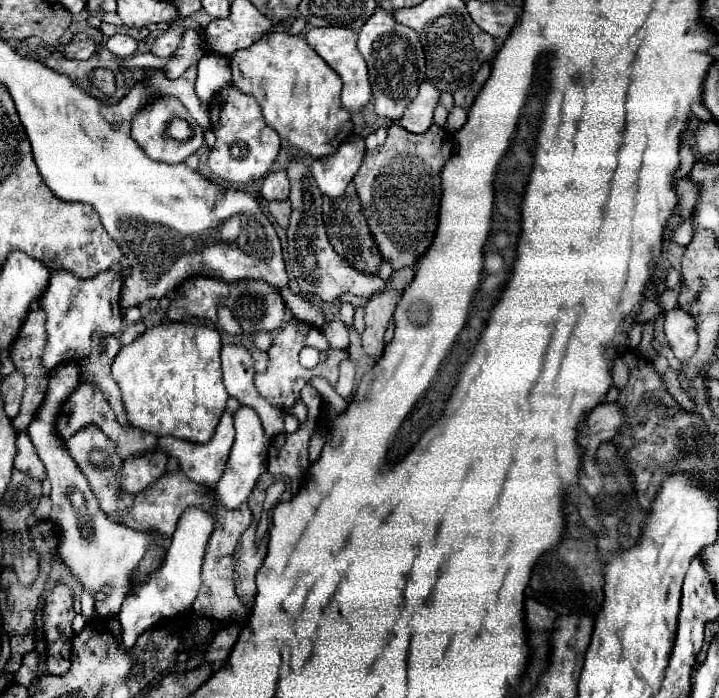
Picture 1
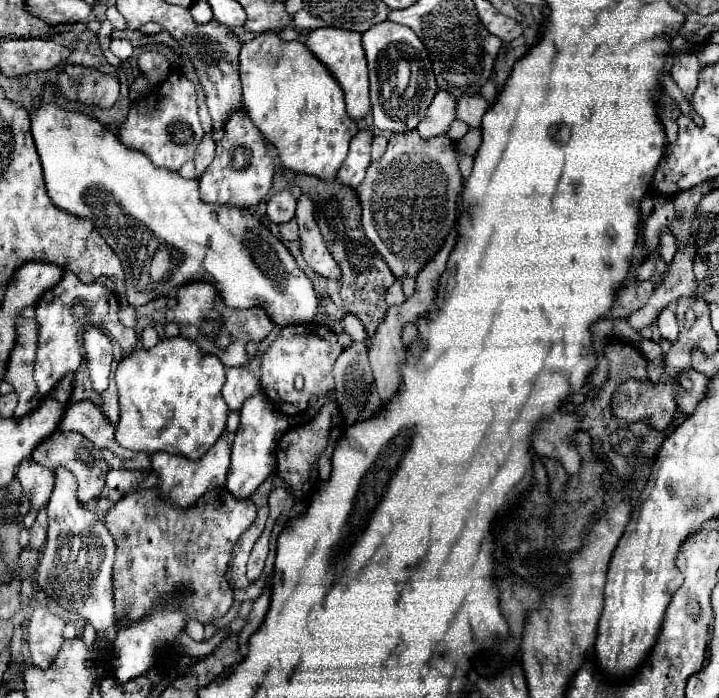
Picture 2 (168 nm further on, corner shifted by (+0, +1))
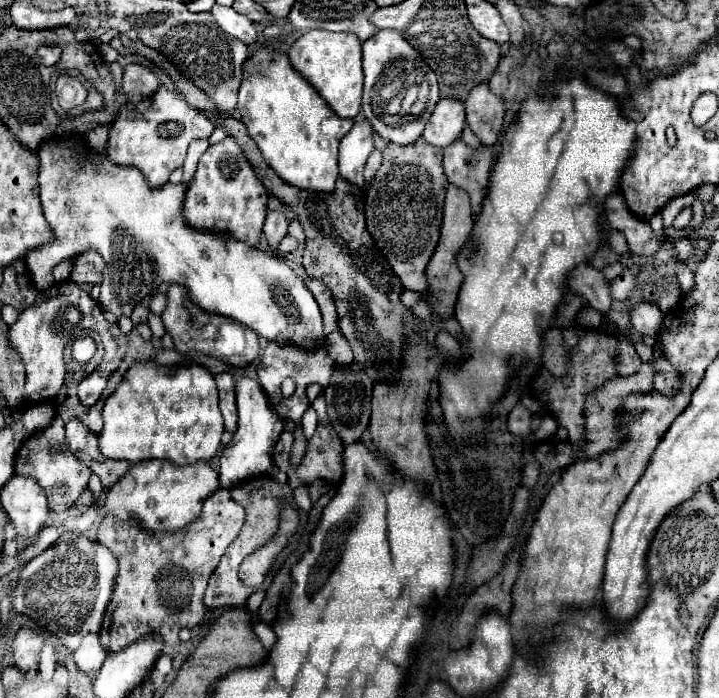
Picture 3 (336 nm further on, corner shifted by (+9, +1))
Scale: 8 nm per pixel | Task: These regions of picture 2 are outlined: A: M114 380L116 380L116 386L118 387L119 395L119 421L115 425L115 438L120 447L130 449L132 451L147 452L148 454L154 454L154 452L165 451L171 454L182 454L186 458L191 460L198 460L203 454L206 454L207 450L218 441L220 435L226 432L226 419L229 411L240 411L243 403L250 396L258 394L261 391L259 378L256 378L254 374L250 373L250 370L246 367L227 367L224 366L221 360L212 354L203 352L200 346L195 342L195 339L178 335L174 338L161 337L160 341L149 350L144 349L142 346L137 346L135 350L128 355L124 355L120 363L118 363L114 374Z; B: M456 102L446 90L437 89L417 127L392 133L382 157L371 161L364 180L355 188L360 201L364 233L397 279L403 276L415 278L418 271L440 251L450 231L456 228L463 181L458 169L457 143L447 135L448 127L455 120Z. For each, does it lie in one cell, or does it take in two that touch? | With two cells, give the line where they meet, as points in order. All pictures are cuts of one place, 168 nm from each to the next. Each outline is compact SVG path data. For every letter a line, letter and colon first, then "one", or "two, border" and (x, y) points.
A: two, border (227, 367), (220, 390), (221, 396), (229, 410)
B: two, border (415, 128), (423, 137), (432, 137), (440, 133), (446, 133)

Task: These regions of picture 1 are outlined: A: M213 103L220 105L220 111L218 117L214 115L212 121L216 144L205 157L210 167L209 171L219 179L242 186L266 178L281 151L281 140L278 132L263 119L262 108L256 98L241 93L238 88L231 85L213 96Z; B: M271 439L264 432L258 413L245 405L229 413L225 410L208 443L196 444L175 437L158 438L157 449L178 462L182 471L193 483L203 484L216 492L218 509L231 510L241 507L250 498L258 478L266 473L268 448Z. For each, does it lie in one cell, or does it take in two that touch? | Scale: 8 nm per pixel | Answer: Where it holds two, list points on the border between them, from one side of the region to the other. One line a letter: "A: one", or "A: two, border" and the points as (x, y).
A: one
B: two, border (233, 414), (234, 439), (223, 472), (215, 488)

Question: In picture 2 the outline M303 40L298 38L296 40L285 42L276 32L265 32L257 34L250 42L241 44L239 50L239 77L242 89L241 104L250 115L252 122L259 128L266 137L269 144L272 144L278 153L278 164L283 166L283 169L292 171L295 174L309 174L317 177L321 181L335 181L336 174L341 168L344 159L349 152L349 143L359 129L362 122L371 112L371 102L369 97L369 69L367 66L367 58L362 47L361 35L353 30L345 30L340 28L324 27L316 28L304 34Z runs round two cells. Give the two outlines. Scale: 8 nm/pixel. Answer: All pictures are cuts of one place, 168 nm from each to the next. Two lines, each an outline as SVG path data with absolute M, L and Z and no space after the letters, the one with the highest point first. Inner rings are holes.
M324 27L316 28L306 32L303 37L303 44L310 49L319 62L336 78L339 86L342 87L345 97L345 111L350 118L357 122L362 122L371 112L371 102L369 97L369 69L367 58L362 47L361 35L353 30Z
M276 32L257 34L250 42L241 44L239 50L239 77L242 89L241 104L252 122L278 153L278 164L295 174L309 174L321 181L335 181L349 152L349 143L359 129L359 122L345 111L345 97L336 78L319 62L303 40L285 42Z

